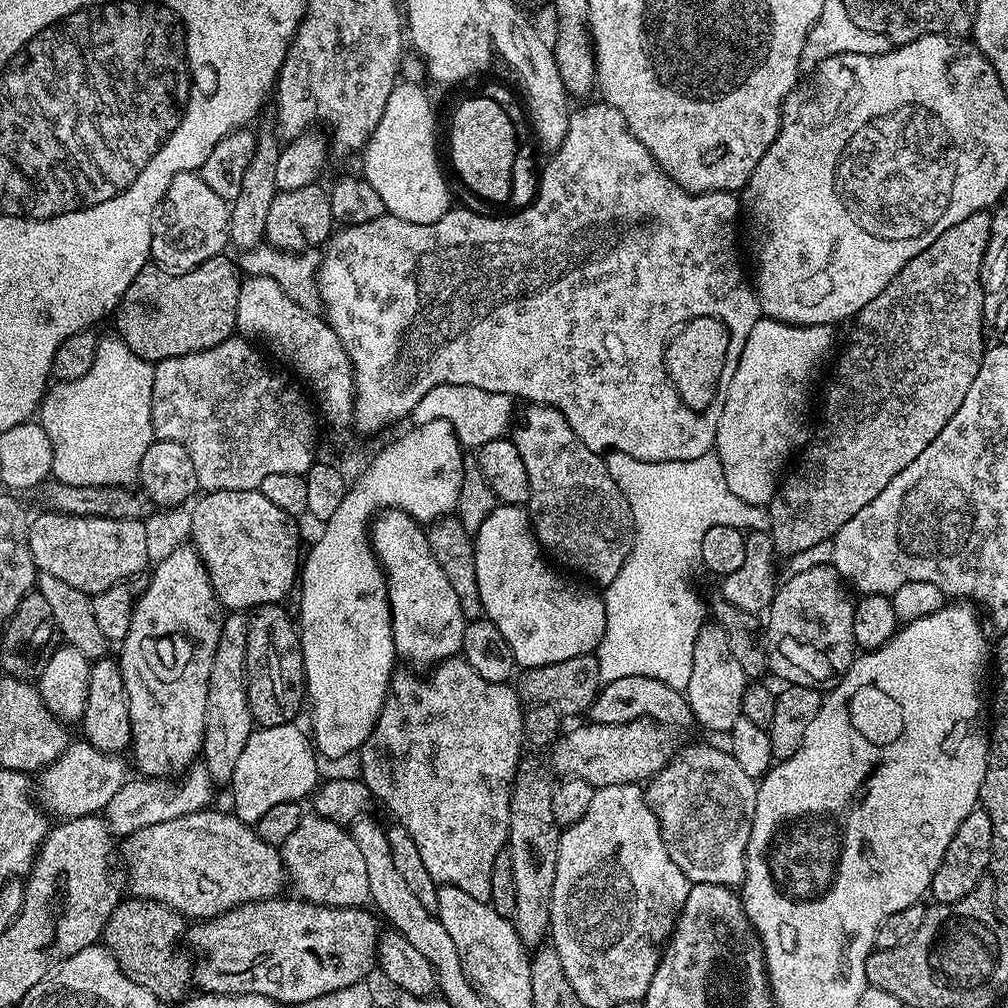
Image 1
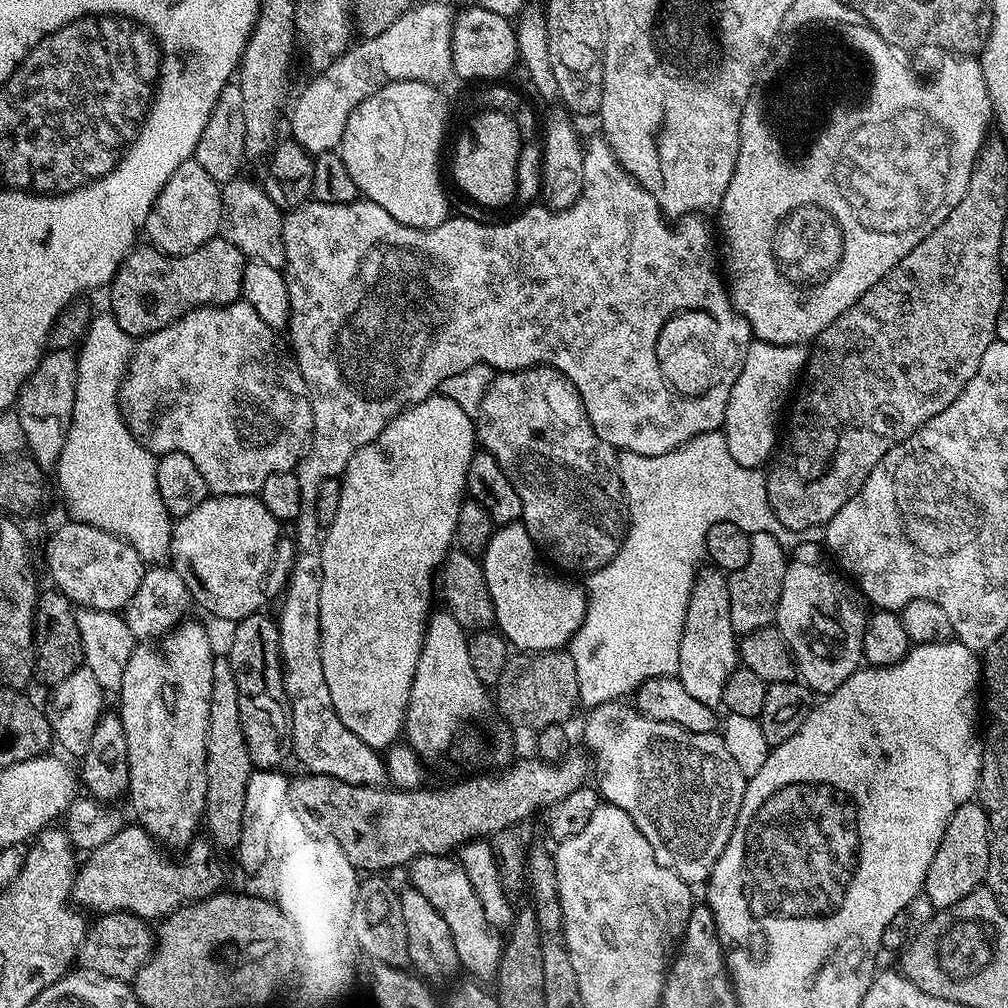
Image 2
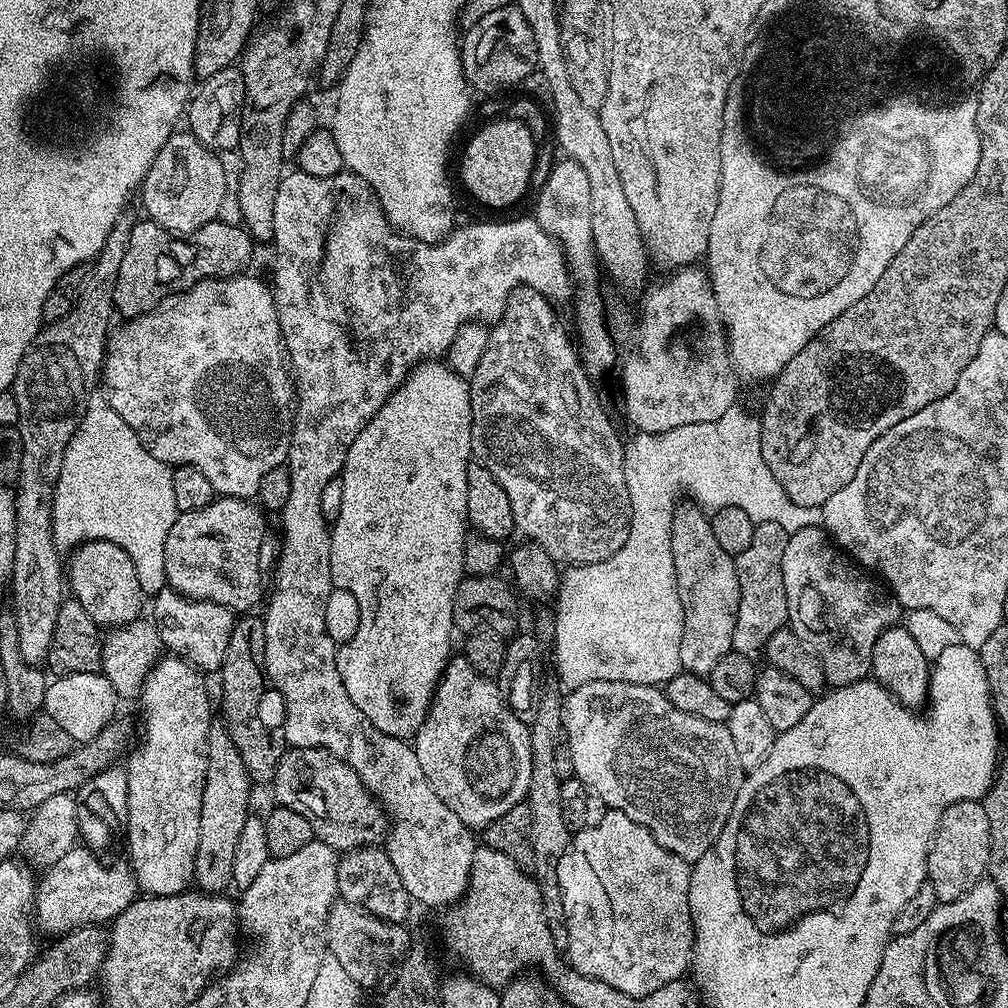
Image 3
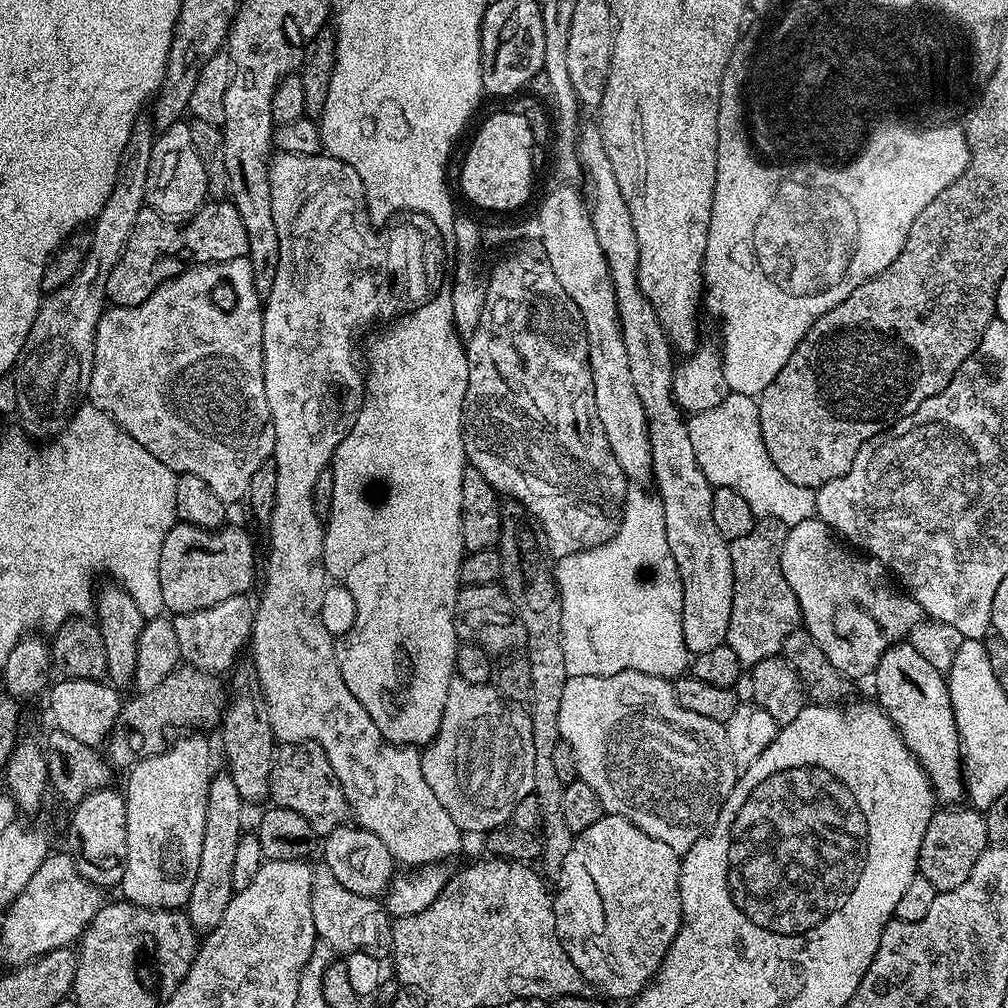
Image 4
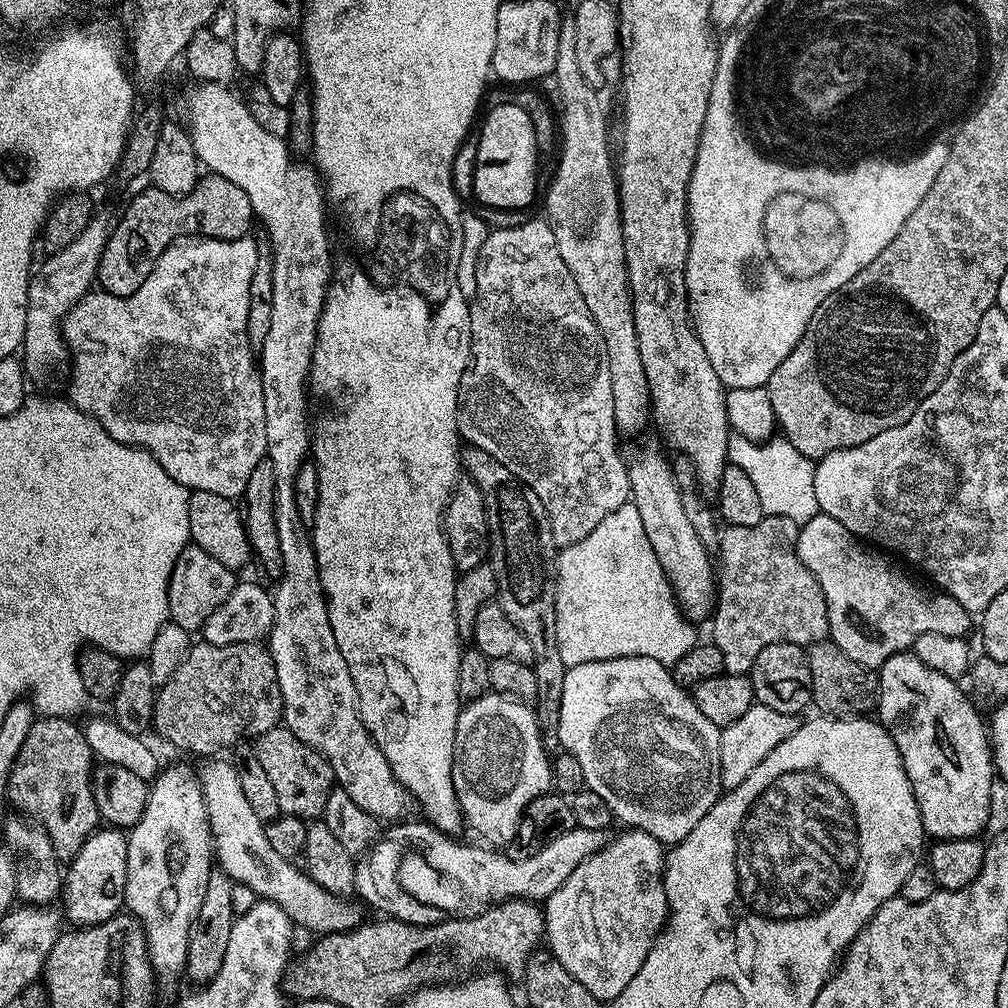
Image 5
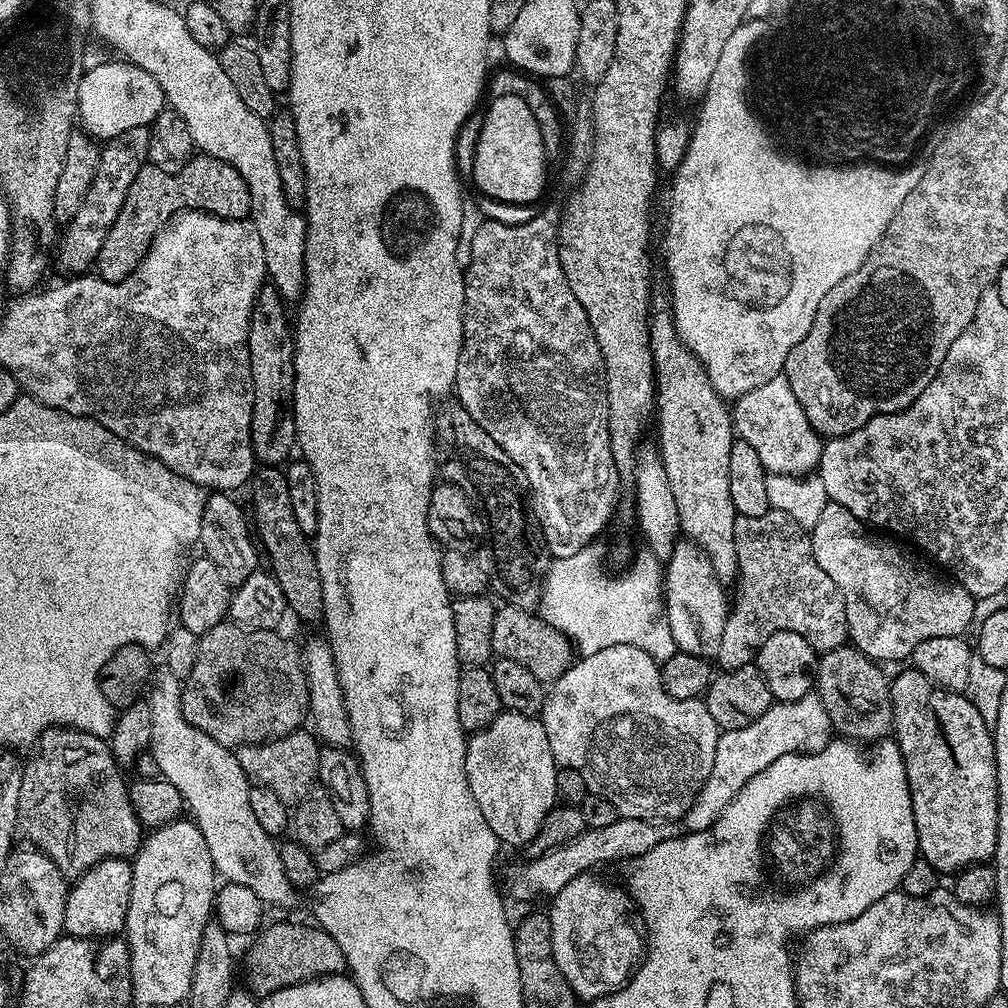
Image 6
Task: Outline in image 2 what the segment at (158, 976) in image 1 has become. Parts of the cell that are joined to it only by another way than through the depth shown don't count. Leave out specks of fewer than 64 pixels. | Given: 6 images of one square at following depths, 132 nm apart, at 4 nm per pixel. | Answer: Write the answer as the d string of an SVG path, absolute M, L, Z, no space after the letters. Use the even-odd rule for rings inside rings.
M105 912L87 925L83 940L75 952L81 969L101 972L115 980L131 981L141 965L148 960L154 947L154 932L149 921L134 912Z

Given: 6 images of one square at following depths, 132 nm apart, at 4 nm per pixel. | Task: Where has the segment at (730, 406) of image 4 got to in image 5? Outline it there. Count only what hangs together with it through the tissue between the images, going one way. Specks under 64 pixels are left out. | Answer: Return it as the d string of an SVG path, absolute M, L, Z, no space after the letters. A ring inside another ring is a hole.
M732 434L728 437L728 458L731 464L750 474L750 482L754 482L758 489L758 498L762 498L764 515L803 522L814 518L820 511L818 497L814 495L815 463L798 450L794 450L789 440L773 438L760 443Z

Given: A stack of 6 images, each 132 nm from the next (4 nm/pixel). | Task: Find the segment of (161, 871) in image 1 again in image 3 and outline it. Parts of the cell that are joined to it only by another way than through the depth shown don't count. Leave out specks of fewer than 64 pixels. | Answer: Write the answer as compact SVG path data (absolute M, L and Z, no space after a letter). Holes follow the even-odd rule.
M77 846L66 850L63 858L43 869L36 885L34 909L34 920L41 933L49 932L49 937L59 938L85 924L103 925L115 920L130 902L138 899L131 867L127 863L104 865L100 860L103 859L91 848Z

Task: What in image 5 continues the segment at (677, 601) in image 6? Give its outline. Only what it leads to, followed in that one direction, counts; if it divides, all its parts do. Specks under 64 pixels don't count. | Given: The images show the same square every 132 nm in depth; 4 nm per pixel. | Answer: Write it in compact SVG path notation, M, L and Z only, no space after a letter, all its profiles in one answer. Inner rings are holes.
M640 448L626 460L628 466L628 491L630 502L636 507L636 519L642 522L646 538L662 562L672 593L680 604L687 620L707 621L716 606L718 572L709 549L694 530L690 518L686 518L686 506L682 506L682 489L676 483L673 465L656 448Z

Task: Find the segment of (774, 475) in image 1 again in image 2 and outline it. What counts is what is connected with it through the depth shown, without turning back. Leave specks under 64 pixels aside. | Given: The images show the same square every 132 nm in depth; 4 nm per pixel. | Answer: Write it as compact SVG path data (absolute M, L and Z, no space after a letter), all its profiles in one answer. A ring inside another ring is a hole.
M753 339L742 366L742 374L738 374L734 390L730 390L730 402L726 406L722 425L728 448L742 466L760 468L769 463L778 444L782 413L808 362L808 354L809 349L803 344L768 344L765 340Z

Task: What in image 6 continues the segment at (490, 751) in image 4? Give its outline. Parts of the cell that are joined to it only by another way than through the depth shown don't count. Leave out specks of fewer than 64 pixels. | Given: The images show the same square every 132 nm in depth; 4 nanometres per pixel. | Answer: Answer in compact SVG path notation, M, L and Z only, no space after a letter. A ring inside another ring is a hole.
M501 711L484 728L467 737L466 770L472 799L478 802L490 830L500 839L501 845L523 846L538 834L542 818L551 808L557 807L556 769L558 767L546 730L539 719L517 712Z

